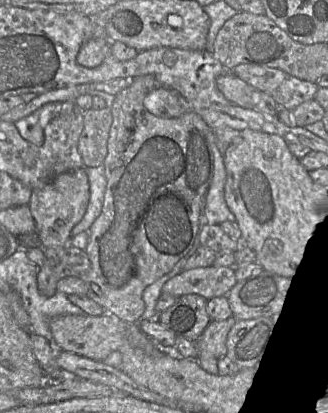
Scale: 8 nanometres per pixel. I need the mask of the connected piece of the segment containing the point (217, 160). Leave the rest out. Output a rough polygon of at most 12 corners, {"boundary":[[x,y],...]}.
{"boundary":[[213,144],[214,174],[205,206],[207,224],[236,221],[224,197],[226,168]]}

